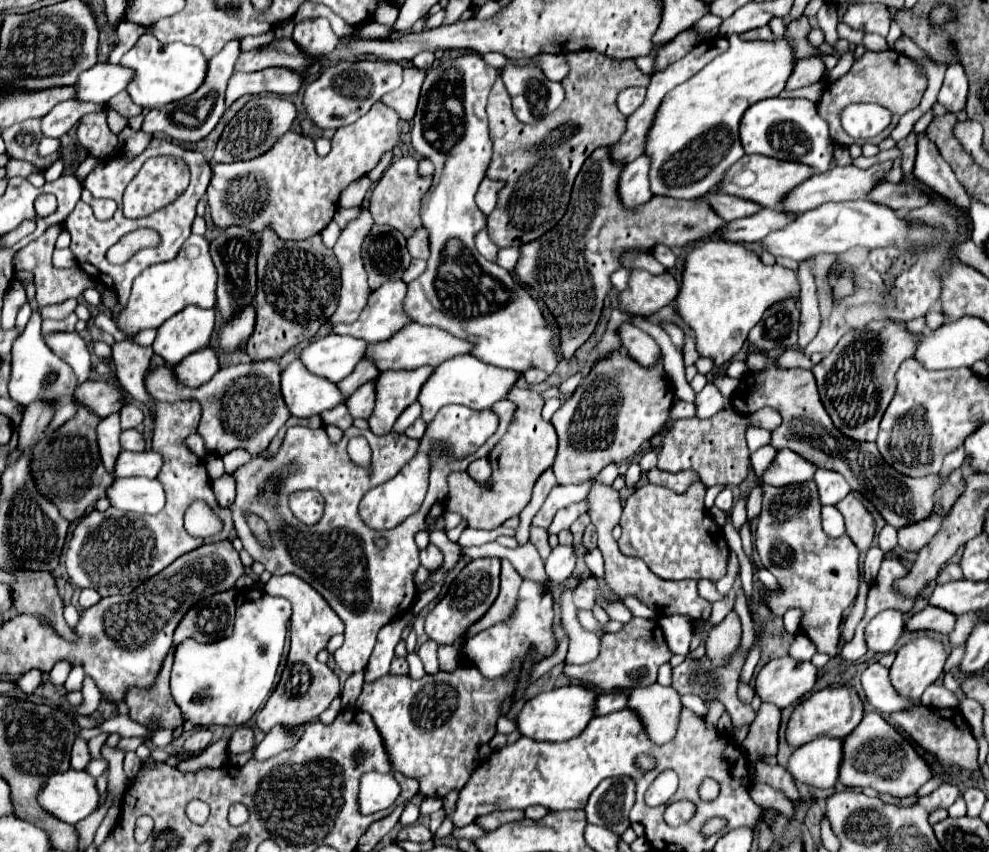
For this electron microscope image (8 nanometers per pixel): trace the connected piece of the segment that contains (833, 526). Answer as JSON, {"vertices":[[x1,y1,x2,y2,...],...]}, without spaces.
{"vertices":[[823,507,821,509,821,517,823,517,823,529,827,531,827,535,839,537,839,535,845,533,843,515,839,513,837,507]]}

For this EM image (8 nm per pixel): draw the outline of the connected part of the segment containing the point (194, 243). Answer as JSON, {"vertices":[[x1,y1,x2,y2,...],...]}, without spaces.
{"vertices":[[191,235,177,257,169,263,157,263,147,267,133,283,133,293,125,311,117,317,117,327,123,333,137,333,151,327,161,327,171,315,179,313,187,305,197,305,203,309,215,307,215,285,217,273,209,255,209,243,205,237]]}

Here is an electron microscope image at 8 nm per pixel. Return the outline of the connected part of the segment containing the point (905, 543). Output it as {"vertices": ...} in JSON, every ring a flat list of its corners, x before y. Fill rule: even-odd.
{"vertices":[[933,511,933,515,929,515,929,519,925,519,925,521,911,523,909,527,901,527,897,531,899,545,905,551,919,551,939,531,939,525,941,525,941,517,937,511]]}

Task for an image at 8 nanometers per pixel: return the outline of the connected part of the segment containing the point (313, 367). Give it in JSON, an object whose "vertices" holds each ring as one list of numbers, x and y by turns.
{"vertices":[[331,333,305,347,299,359,311,373,339,383,363,359,365,349,367,343,357,337]]}

